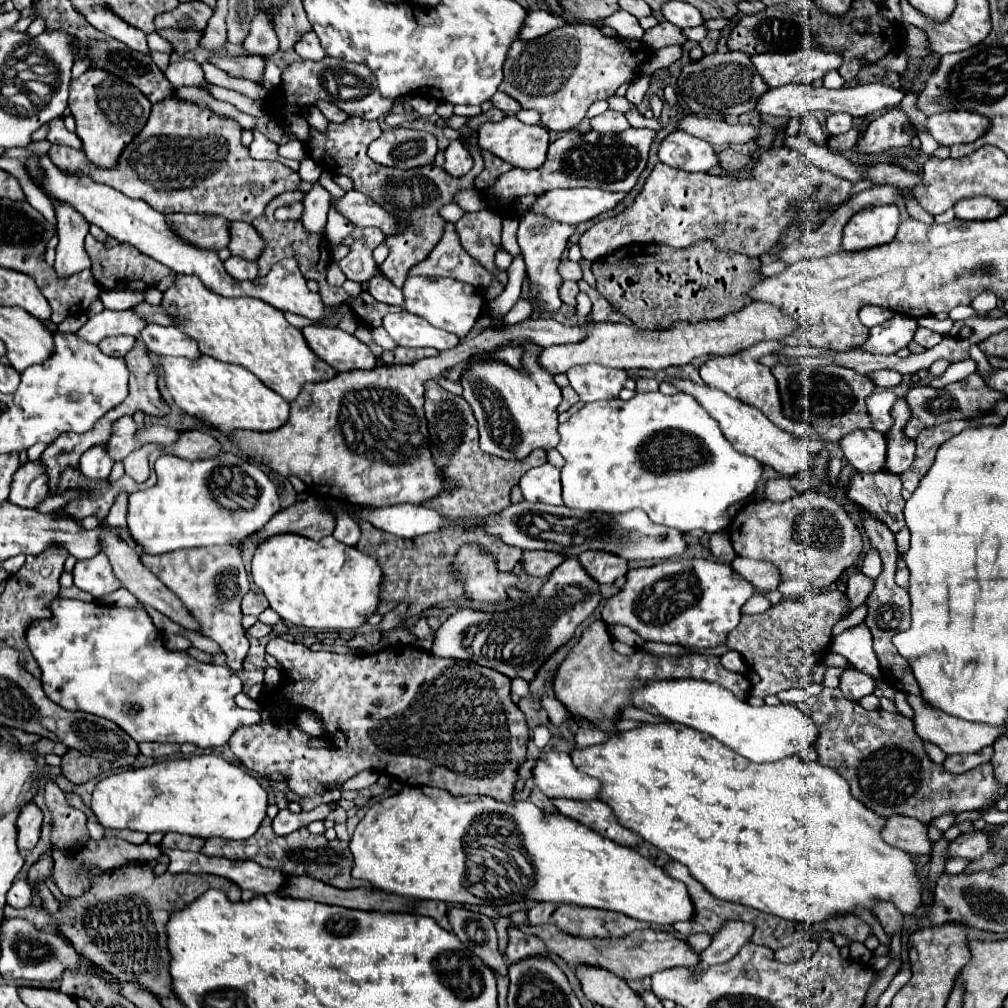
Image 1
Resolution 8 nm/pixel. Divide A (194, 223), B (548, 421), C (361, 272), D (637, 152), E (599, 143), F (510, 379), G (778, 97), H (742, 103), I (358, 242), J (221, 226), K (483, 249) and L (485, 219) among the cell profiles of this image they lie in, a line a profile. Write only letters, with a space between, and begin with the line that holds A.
A J
B F
C I
D E
G
H
K L

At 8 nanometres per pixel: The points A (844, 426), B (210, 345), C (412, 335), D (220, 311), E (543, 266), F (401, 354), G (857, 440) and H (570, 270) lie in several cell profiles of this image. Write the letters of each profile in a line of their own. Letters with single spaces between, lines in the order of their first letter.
A
B D
C
E
F
G
H

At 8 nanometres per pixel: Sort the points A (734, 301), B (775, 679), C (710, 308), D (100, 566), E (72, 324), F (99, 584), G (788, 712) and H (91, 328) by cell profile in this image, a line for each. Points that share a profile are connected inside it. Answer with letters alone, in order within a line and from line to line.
A C
B
D F
E
G
H

